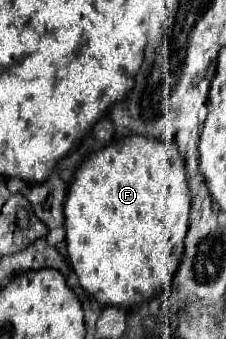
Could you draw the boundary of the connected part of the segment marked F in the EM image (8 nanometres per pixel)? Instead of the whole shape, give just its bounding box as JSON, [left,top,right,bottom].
[63,137,189,307]

